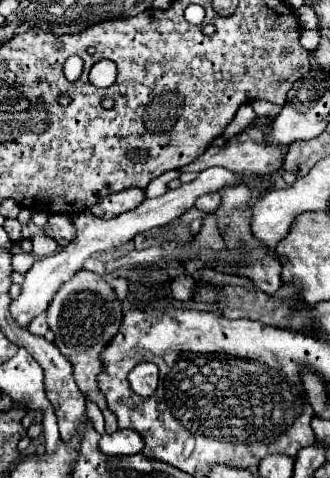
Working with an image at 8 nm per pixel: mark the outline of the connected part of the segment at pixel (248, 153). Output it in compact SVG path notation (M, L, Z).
M257 117L247 131L235 135L223 147L209 147L201 157L183 167L181 171L202 171L211 167L211 165L219 165L219 167L225 167L225 169L237 171L237 173L255 173L259 177L277 171L281 161L283 161L283 155L285 155L287 147L267 147L265 145L263 133L265 133L269 123L271 123L271 117Z

